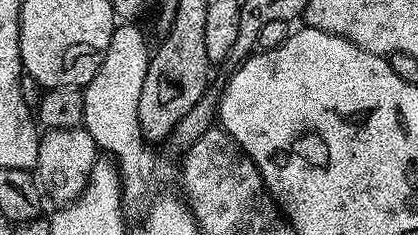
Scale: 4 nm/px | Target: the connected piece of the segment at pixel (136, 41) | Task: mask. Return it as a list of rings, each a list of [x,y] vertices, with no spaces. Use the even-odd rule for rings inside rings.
[[[136,23],[117,24],[116,30],[110,35],[110,47],[106,47],[102,67],[98,67],[98,75],[94,75],[94,79],[90,79],[90,83],[83,86],[84,120],[82,127],[94,139],[97,150],[104,152],[105,149],[108,152],[105,154],[115,161],[117,169],[120,170],[123,196],[129,202],[138,200],[140,193],[150,192],[152,180],[156,177],[156,149],[145,141],[138,123],[138,99],[142,92],[142,83],[146,77],[149,58],[148,41]]]

